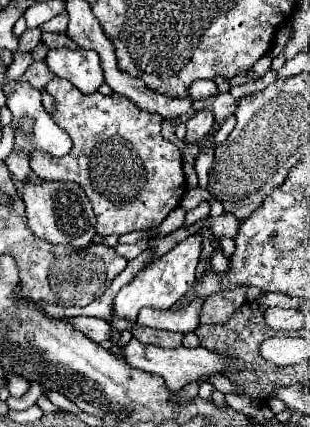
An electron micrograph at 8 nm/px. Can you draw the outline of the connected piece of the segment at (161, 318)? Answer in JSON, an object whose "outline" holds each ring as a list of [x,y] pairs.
{"outline":[[[195,299],[193,303],[185,305],[179,311],[173,309],[165,309],[165,311],[157,311],[157,309],[149,309],[145,307],[139,313],[137,325],[147,325],[153,329],[165,329],[165,331],[181,331],[181,333],[191,333],[199,327],[199,317],[201,317],[201,301],[203,299]]]}

